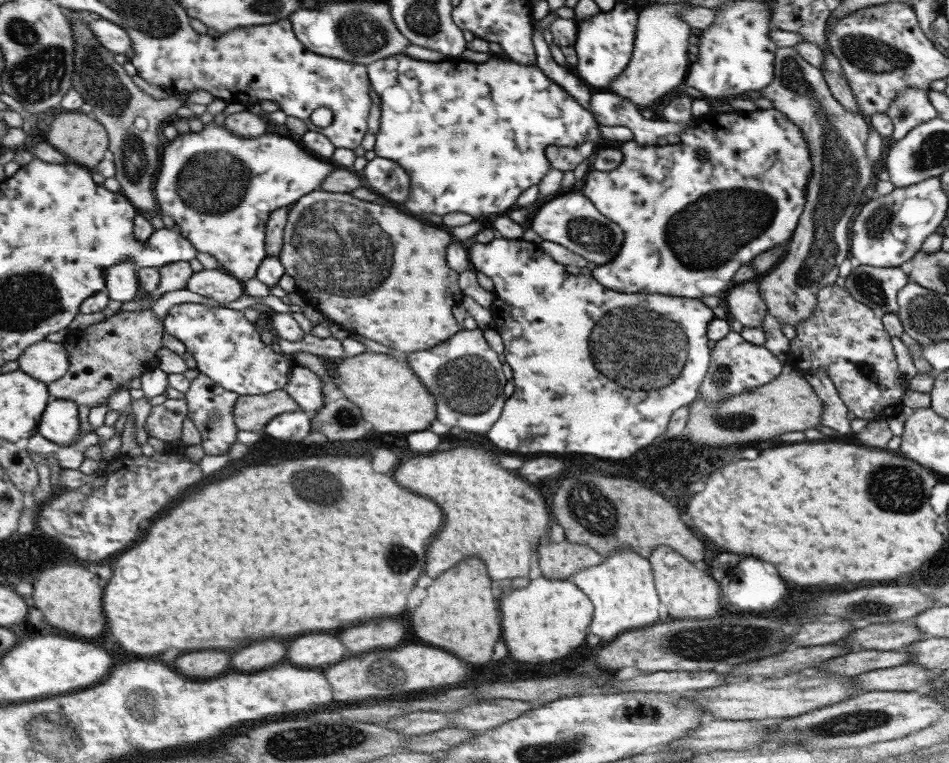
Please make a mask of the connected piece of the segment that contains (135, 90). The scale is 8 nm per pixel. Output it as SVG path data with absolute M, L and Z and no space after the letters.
M68 10L68 19L74 34L76 55L74 86L85 99L86 109L101 121L110 134L110 152L114 153L117 166L114 178L120 183L120 192L126 195L137 213L151 216L159 213L155 193L155 178L159 172L159 131L163 124L174 117L183 102L169 96L155 100L145 94L128 75L122 64L115 62L115 53L106 49L90 27L87 13Z

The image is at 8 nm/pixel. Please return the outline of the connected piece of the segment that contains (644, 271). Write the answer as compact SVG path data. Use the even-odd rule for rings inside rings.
M757 108L751 112L735 111L727 112L727 114L707 112L701 116L701 122L699 122L699 117L696 118L695 128L687 128L680 132L677 144L639 146L633 140L619 141L616 149L621 152L622 157L617 168L609 172L593 169L586 171L584 181L580 186L587 200L593 204L599 214L613 222L623 232L622 246L618 248L611 262L596 266L591 271L590 276L602 287L611 288L611 290L627 290L627 294L637 292L699 299L702 296L723 296L734 285L732 278L742 265L747 265L752 258L774 246L790 242L804 208L807 179L811 176L809 149L801 131L783 113L775 109ZM697 150L704 150L704 160L697 157Z

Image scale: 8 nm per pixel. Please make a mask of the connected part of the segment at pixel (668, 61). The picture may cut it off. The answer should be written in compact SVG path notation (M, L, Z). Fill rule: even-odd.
M676 1L671 4L655 3L637 12L631 58L626 69L609 82L603 90L627 98L633 105L640 108L659 102L663 96L667 96L673 88L677 88L681 82L684 82L690 64L687 38L692 33L690 24L678 15L678 12L684 8L693 7L691 4Z

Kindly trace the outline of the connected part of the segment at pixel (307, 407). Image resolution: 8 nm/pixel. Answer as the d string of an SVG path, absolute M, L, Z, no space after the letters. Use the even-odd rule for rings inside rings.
M293 365L282 389L303 408L303 412L317 412L323 406L321 381L306 368Z

